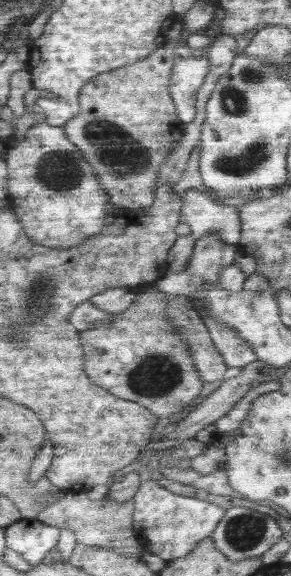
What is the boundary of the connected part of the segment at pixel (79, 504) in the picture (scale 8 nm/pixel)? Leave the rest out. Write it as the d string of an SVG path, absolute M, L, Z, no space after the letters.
M67 492L56 503L44 508L36 517L42 523L58 529L71 529L78 545L108 548L118 554L142 557L142 545L133 533L133 504L132 500L117 503L107 497L102 500L90 500L86 492Z

